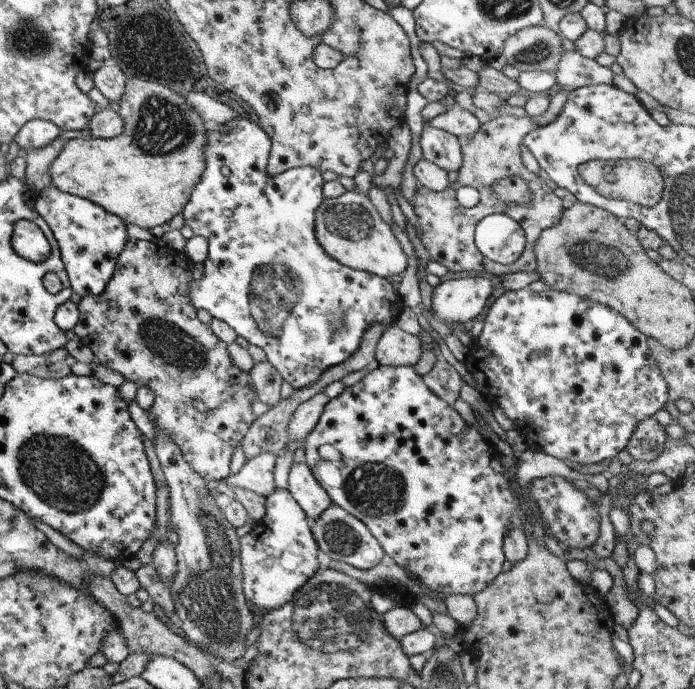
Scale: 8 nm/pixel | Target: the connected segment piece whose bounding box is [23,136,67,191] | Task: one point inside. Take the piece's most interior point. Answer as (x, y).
(37, 161)

